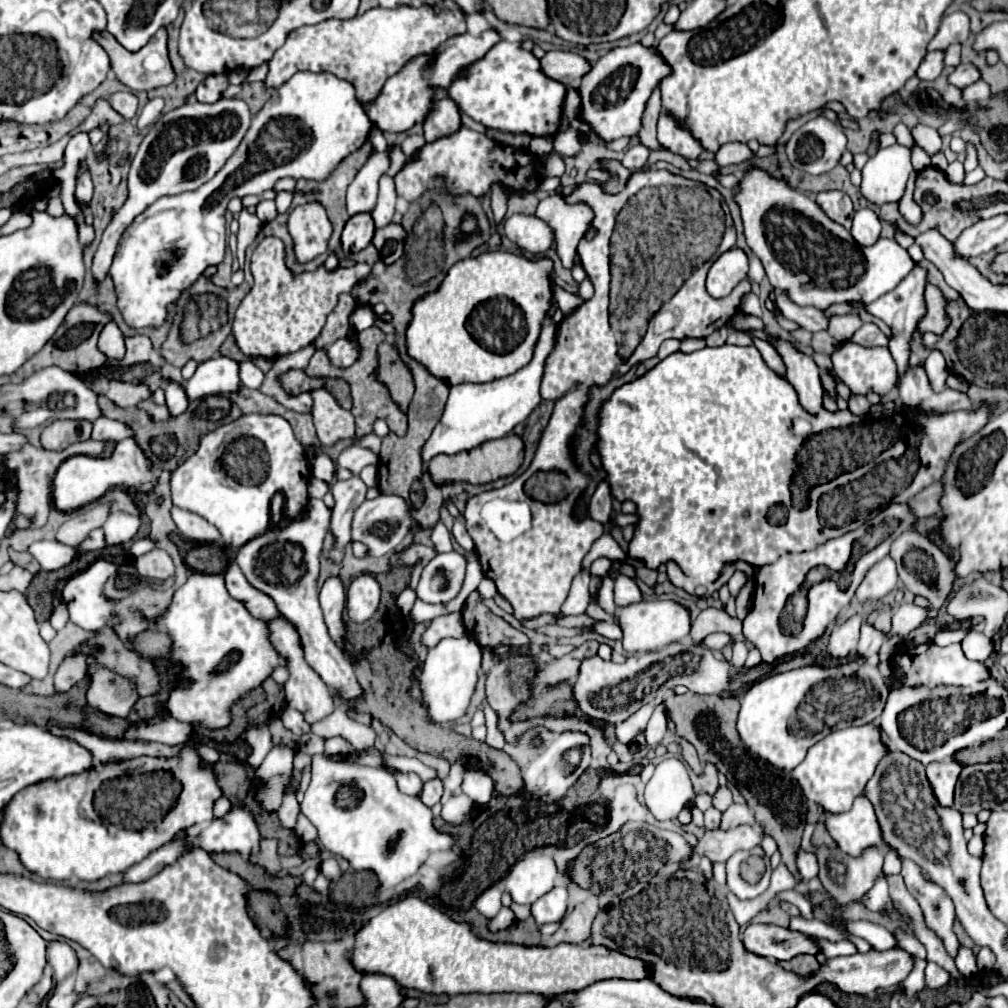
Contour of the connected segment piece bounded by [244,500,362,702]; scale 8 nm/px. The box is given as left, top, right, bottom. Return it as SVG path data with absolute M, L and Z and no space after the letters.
M318 500L310 504L306 518L274 518L274 526L266 534L244 544L244 576L254 588L272 596L278 610L288 618L288 622L296 626L306 662L318 672L318 676L340 698L340 702L354 702L354 698L362 696L362 686L354 674L352 664L328 636L328 628L318 604L320 554L324 536L330 528L330 516L332 510L328 510L324 502Z

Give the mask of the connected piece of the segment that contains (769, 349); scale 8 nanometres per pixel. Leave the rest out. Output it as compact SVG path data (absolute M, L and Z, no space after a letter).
M754 338L754 346L760 350L764 362L780 376L786 374L786 364L782 362L782 356L778 354L778 350L774 350L774 346L770 346L770 342L766 340L760 340L760 338Z

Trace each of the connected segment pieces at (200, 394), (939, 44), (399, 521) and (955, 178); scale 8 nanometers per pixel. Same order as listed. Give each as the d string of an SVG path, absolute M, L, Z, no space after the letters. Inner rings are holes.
M216 356L208 362L202 362L194 376L186 382L186 394L190 400L206 398L214 394L230 396L240 390L242 382L238 376L238 362L226 356Z
M964 12L946 14L940 22L936 36L930 40L928 50L944 50L954 42L966 42L970 36L970 20Z
M380 494L374 500L364 500L352 518L352 542L362 542L368 548L368 556L390 554L410 532L412 520L408 516L406 502L398 496Z
M950 162L944 172L946 172L946 176L948 176L948 180L952 184L960 184L962 178L964 178L964 166L962 166L962 162Z

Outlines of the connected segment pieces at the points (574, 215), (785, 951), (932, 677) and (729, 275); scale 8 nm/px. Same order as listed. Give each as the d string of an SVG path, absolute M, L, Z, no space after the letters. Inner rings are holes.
M546 196L536 208L536 216L552 224L558 238L558 256L566 268L572 268L576 246L594 220L594 212L584 202L568 204L564 196Z
M750 924L742 934L742 942L750 952L774 960L792 960L796 954L816 956L820 952L806 934L766 924Z
M904 642L896 650L896 654L890 658L890 662L892 662L892 676L886 678L888 688L892 688L894 684L912 686L912 688L940 686L940 684L962 684L962 682L974 684L974 682L984 682L984 680L992 678L988 668L982 662L972 662L964 656L960 644L950 644L950 646L942 648L934 642L926 642L926 644L918 644L918 646Z
M732 248L724 252L710 268L706 278L706 290L714 298L722 298L722 294L730 294L732 288L746 278L748 258L740 248Z

